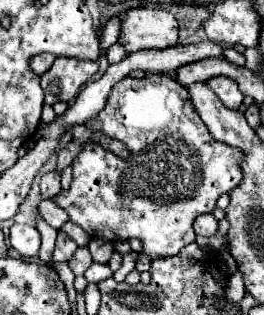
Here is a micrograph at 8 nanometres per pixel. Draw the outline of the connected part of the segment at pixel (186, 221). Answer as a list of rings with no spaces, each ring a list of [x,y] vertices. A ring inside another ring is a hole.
[[[146,74],[142,80],[130,76],[120,80],[112,88],[112,98],[108,98],[104,114],[100,114],[96,122],[88,122],[88,126],[116,140],[122,140],[124,144],[128,144],[130,150],[128,160],[124,160],[100,146],[86,146],[84,152],[78,154],[72,162],[74,166],[72,186],[52,198],[62,210],[68,212],[70,222],[84,228],[90,234],[90,238],[108,238],[112,242],[140,238],[144,244],[142,252],[146,252],[150,258],[178,254],[184,246],[196,240],[194,220],[200,214],[212,212],[218,196],[230,192],[242,180],[240,160],[244,160],[244,154],[228,144],[216,142],[192,104],[180,106],[180,82],[172,80],[170,76]],[[170,140],[172,142],[182,140],[184,144],[190,146],[190,150],[186,150],[184,154],[184,150],[180,150],[180,144],[174,146],[170,144]],[[194,148],[200,164],[198,174],[194,174]]]

